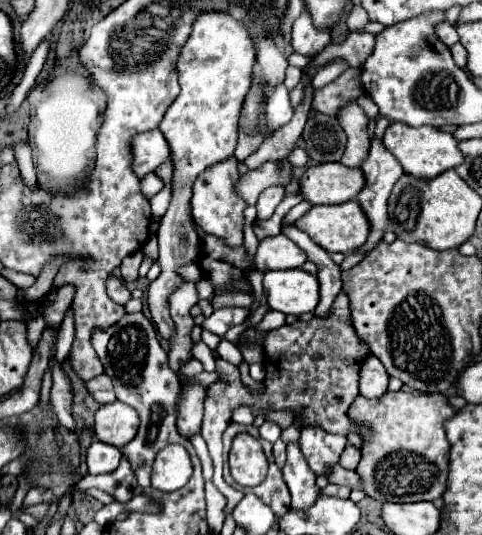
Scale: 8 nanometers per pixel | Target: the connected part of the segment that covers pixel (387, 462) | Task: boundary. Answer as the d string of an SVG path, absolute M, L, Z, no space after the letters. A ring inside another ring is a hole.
M386 391L376 399L358 395L348 409L350 421L370 431L370 439L362 441L362 459L356 473L362 491L388 503L436 501L446 491L450 443L446 439L444 423L458 413L448 403L446 395L416 395L410 391Z

